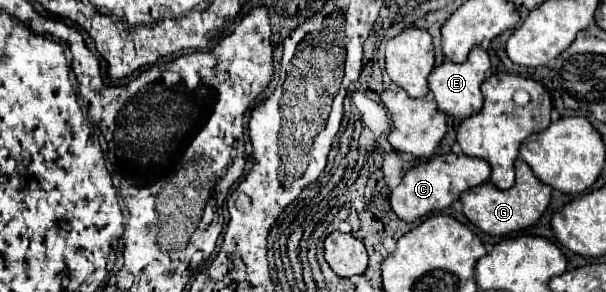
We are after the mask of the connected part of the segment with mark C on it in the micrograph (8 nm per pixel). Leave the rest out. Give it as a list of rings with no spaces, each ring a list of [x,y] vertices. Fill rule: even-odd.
[[[448,153],[448,155],[432,157],[426,163],[420,163],[406,171],[402,183],[390,195],[390,207],[402,221],[412,223],[424,215],[450,207],[454,201],[460,199],[462,191],[486,183],[490,179],[490,173],[492,169],[484,159],[468,157],[464,153],[460,155]]]

